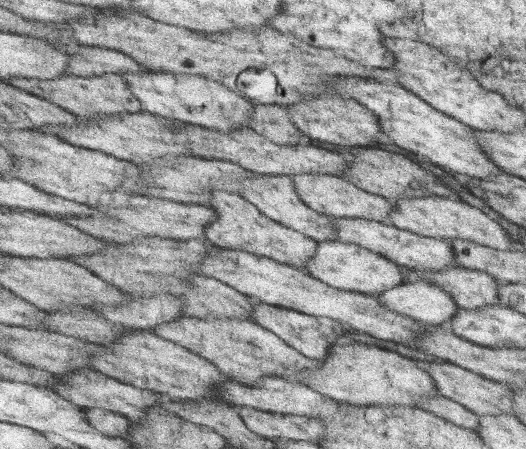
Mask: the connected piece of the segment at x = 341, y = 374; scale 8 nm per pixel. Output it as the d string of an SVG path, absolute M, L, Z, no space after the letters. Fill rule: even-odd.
M356 341L353 345L333 345L330 354L322 361L322 367L305 372L304 382L317 393L331 397L341 403L355 406L419 406L419 398L436 396L435 383L431 376L420 366L418 362L405 357L395 351L385 350L376 346L370 346L363 341Z

